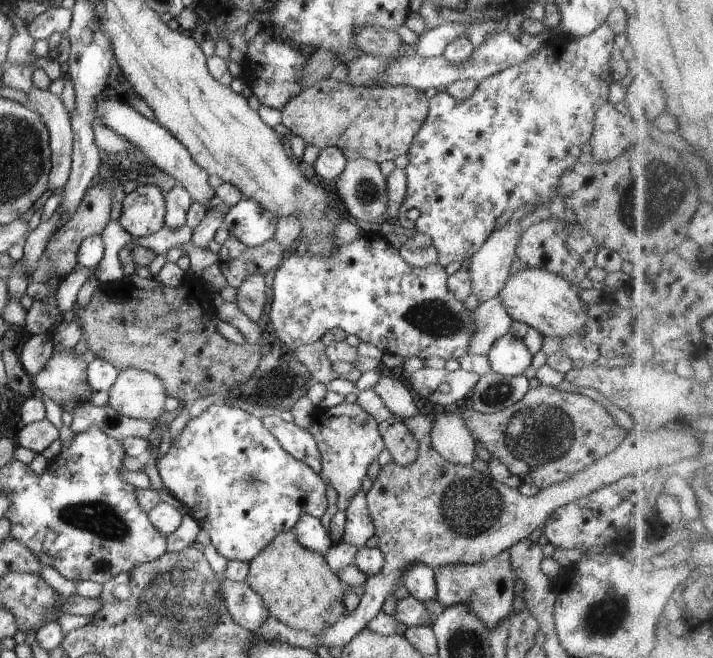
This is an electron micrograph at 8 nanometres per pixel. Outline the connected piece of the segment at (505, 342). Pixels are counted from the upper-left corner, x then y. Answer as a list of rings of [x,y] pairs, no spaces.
[[[509,333],[492,344],[487,356],[492,371],[508,377],[523,375],[534,357],[522,340]]]

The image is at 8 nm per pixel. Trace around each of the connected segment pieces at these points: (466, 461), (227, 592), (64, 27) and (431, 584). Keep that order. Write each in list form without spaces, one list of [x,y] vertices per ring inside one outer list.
[[[459,413],[431,415],[433,418],[431,446],[448,462],[472,466],[476,454],[475,440]]]
[[[222,580],[220,594],[224,596],[233,622],[248,631],[258,630],[270,618],[270,610],[264,606],[262,598],[245,581]]]
[[[49,8],[28,25],[28,32],[33,40],[48,39],[55,32],[62,34],[70,28],[72,16],[68,8]]]
[[[416,564],[410,566],[404,576],[402,576],[402,585],[405,586],[410,595],[419,602],[426,602],[436,598],[436,574],[430,566]]]

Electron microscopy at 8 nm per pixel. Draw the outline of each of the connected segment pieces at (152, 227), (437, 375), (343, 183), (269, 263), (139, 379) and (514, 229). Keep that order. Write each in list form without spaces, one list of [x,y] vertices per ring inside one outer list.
[[[138,186],[136,190],[130,192],[130,194],[122,200],[120,206],[122,211],[120,212],[118,222],[132,237],[146,237],[156,233],[162,226],[165,226],[165,198],[164,193],[162,193],[158,186]]]
[[[420,368],[408,376],[408,382],[418,396],[434,406],[450,406],[464,398],[474,388],[480,375],[466,370],[435,370]]]
[[[349,161],[336,180],[336,192],[345,212],[355,219],[372,223],[382,221],[386,216],[386,178],[376,162]]]
[[[229,234],[218,254],[220,271],[229,286],[238,289],[250,274],[270,276],[280,267],[285,249],[271,239],[256,247],[248,247]]]
[[[120,372],[110,390],[108,405],[121,416],[155,422],[165,412],[167,396],[160,378],[148,372]]]
[[[509,221],[494,230],[484,246],[470,258],[468,274],[472,280],[472,294],[480,302],[495,298],[506,286],[522,234],[519,222]]]

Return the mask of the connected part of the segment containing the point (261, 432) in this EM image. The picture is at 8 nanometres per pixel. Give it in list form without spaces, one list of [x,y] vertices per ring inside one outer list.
[[[214,402],[200,416],[191,419],[172,439],[170,450],[156,460],[156,467],[166,490],[208,533],[211,544],[227,561],[249,564],[276,535],[294,528],[302,514],[321,519],[328,508],[327,484],[319,474],[306,462],[287,454],[266,430],[262,419],[223,402]]]

